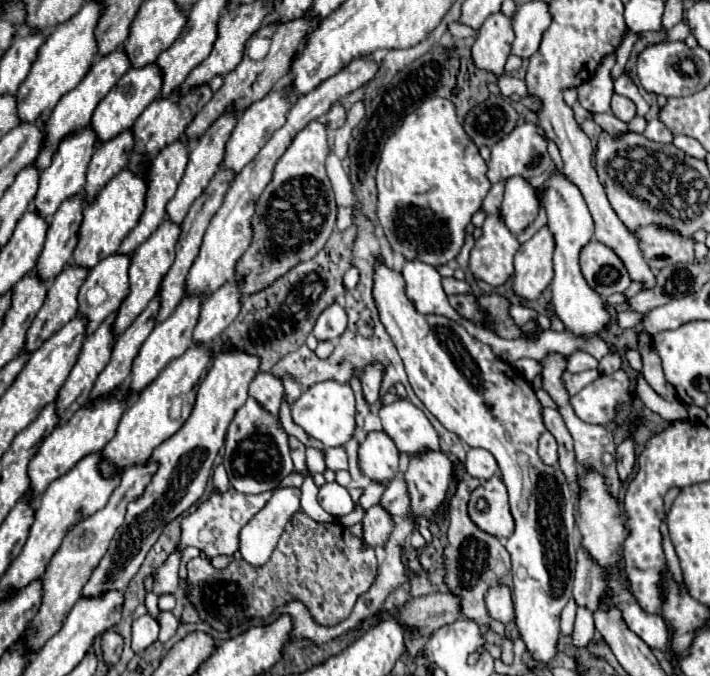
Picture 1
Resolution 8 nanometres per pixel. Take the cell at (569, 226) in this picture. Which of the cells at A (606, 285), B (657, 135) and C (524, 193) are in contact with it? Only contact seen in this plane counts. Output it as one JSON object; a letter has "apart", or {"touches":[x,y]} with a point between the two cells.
{"A":{"touches":[583,274]},"B":"apart","C":{"touches":[538,196]}}

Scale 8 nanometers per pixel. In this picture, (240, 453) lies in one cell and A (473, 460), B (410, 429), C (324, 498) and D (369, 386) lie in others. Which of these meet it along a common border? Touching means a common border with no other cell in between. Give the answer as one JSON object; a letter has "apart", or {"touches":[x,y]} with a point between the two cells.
{"A":"apart","B":"apart","C":"apart","D":"apart"}

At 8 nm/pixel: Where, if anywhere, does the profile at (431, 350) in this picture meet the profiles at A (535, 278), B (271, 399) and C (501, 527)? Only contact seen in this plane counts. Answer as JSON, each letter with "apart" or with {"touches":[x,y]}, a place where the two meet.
{"A":"apart","B":"apart","C":{"touches":[509,506]}}

